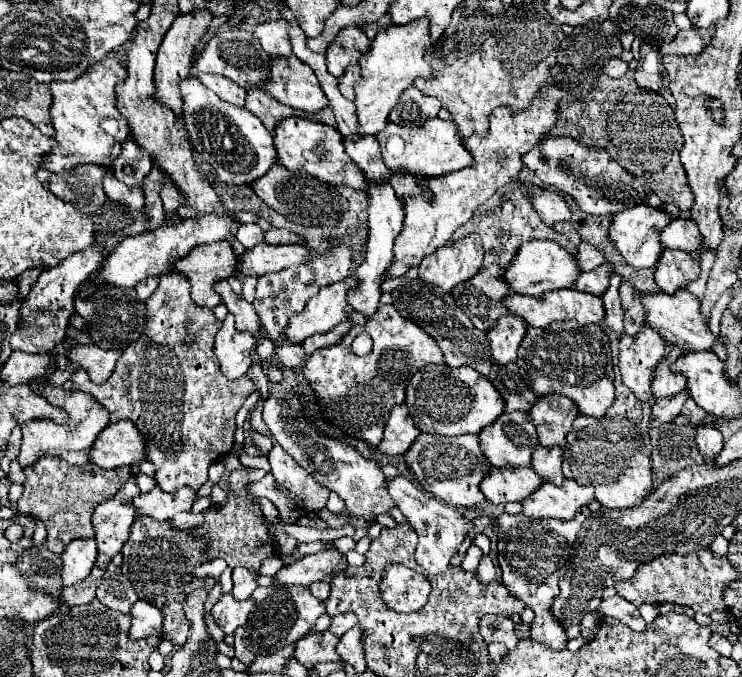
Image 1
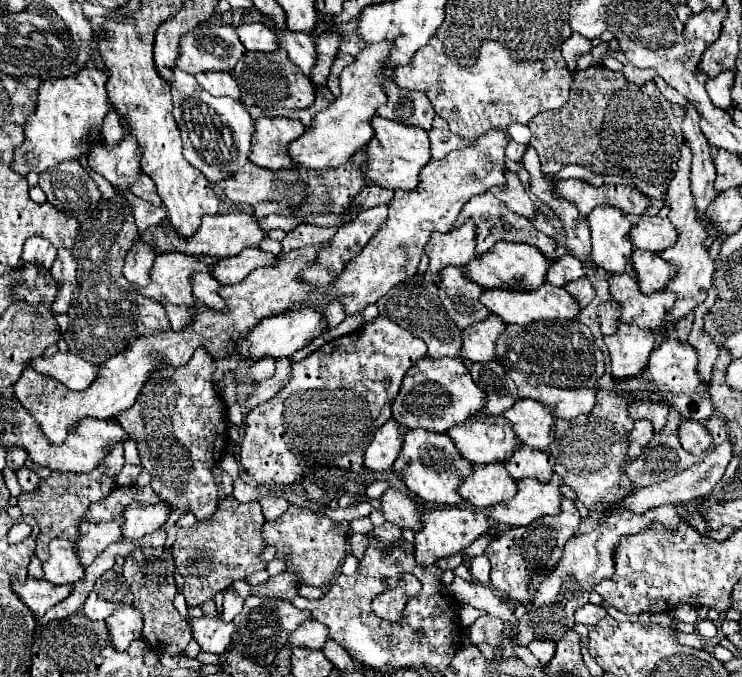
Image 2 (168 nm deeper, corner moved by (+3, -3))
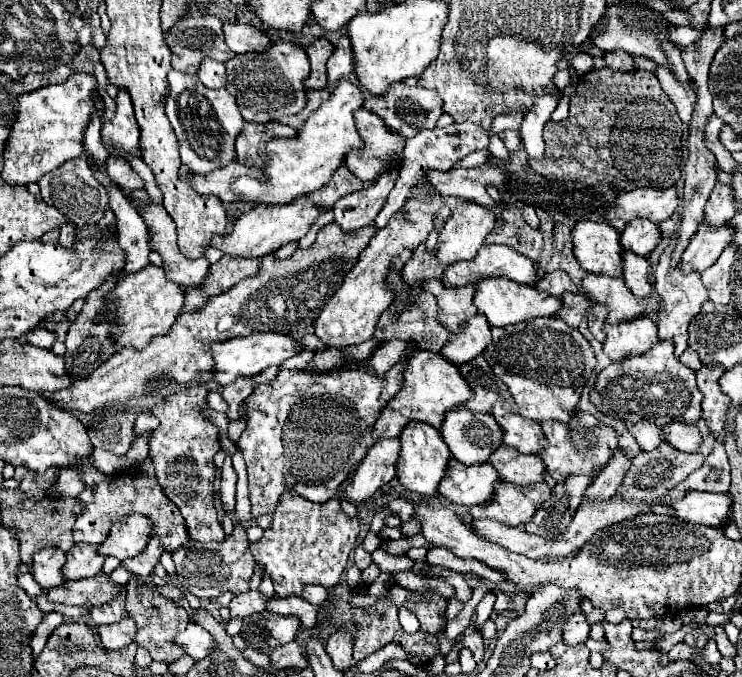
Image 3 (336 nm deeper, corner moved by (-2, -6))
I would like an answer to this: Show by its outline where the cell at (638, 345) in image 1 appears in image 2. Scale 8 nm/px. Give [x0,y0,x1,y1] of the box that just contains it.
[603,322,655,380]

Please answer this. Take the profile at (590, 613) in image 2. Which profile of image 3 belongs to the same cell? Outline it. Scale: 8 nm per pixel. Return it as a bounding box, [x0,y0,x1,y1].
[564,613,590,645]

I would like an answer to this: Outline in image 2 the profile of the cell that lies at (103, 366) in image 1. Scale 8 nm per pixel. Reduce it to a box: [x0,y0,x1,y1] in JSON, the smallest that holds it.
[27,352,99,392]

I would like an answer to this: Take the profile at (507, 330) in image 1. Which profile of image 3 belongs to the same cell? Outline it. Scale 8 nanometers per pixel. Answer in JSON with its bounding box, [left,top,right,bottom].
[442,313,490,365]

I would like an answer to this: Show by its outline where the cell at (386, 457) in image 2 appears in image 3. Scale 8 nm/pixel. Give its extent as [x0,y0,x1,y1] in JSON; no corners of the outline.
[344,439,400,501]

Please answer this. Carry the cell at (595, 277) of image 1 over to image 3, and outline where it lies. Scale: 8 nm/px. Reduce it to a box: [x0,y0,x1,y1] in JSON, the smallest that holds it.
[558,293,590,327]

